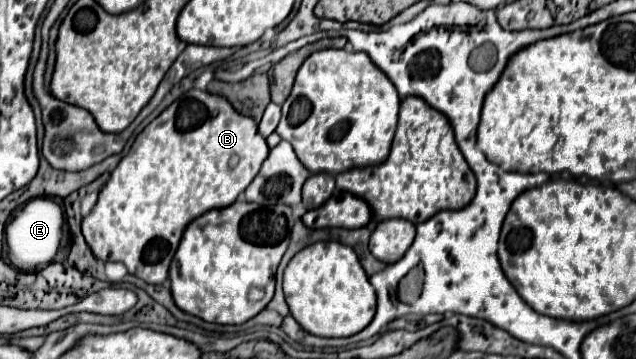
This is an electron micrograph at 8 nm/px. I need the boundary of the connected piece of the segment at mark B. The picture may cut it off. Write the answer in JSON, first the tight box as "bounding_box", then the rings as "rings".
{"bounding_box":[82,89,268,283],"rings":[[[190,89],[160,113],[134,141],[128,155],[112,171],[98,195],[98,203],[82,221],[82,233],[92,253],[102,261],[122,261],[128,273],[146,283],[164,283],[170,261],[178,249],[186,225],[210,209],[228,207],[252,183],[268,157],[268,143],[258,133],[252,117],[240,115],[228,99],[208,91]]]}

